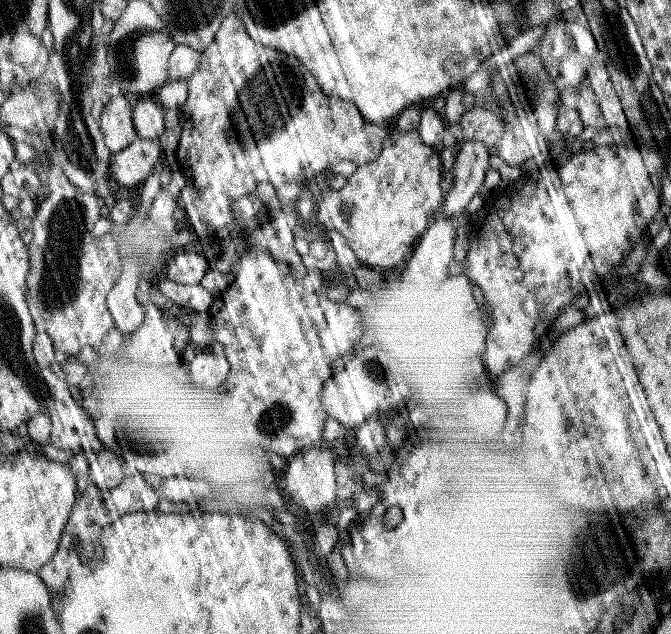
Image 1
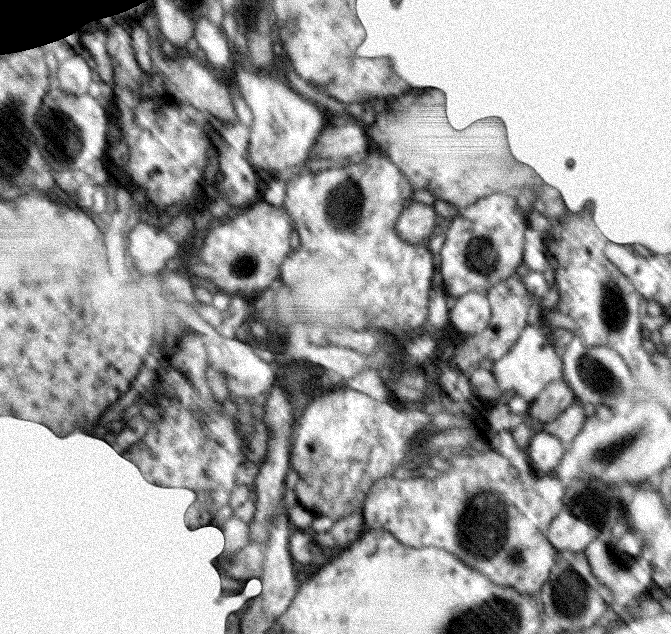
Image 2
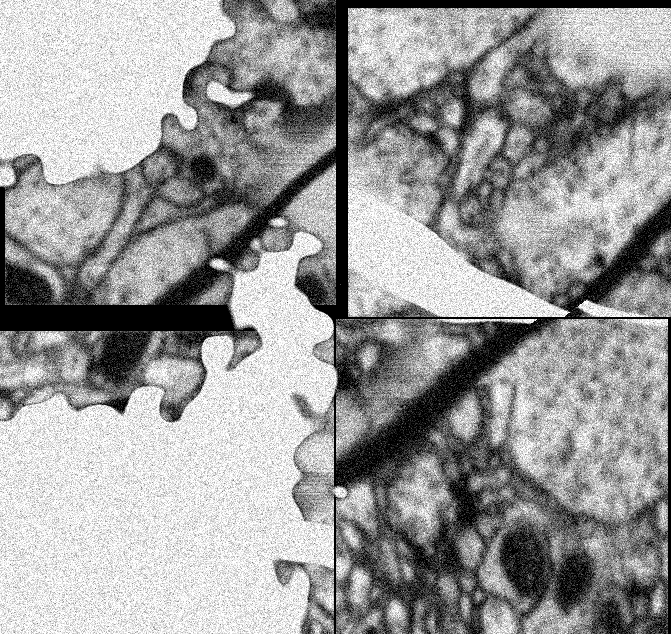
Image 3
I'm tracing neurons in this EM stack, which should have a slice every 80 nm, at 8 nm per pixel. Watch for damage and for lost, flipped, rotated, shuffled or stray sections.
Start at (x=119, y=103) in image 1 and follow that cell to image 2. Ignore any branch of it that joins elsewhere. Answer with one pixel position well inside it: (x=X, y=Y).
(x=564, y=426)

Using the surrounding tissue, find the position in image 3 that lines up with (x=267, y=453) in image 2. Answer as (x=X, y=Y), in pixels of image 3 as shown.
(x=466, y=210)

